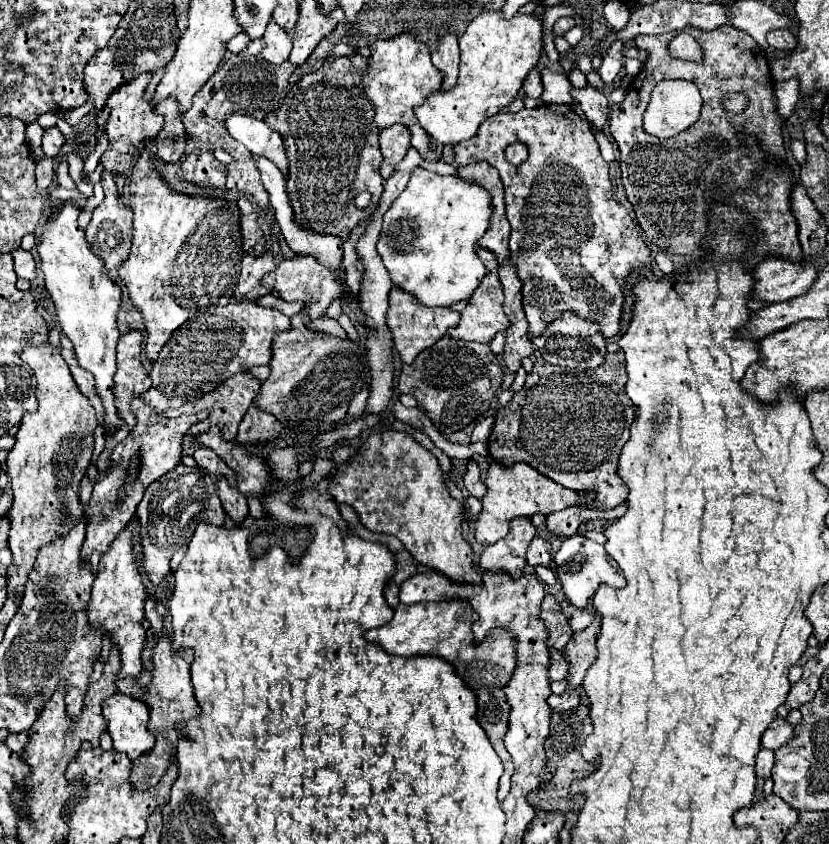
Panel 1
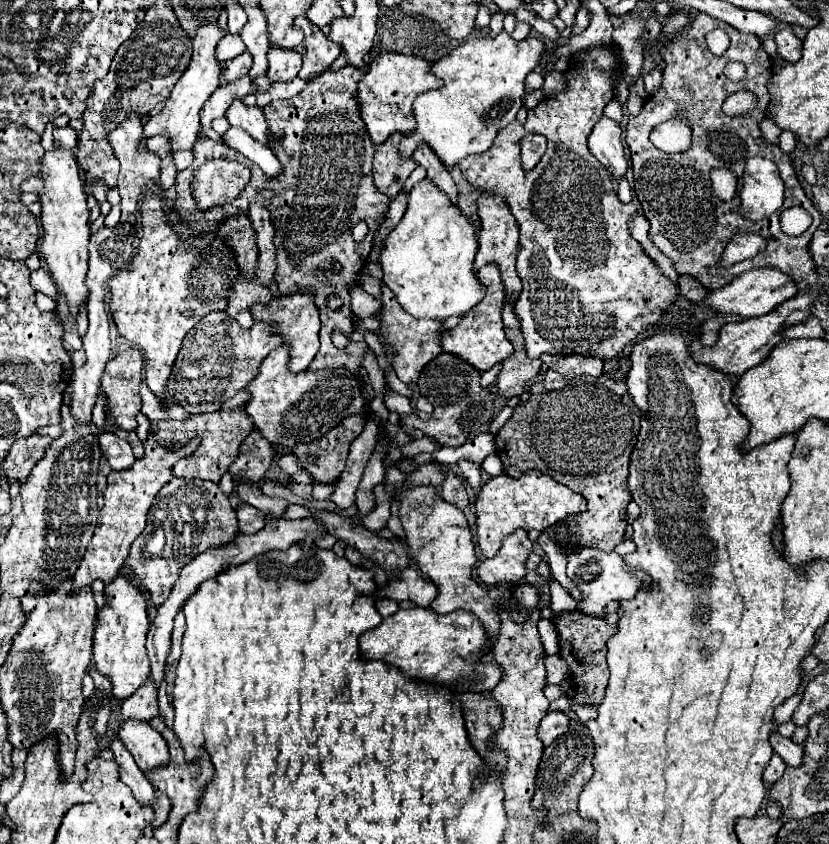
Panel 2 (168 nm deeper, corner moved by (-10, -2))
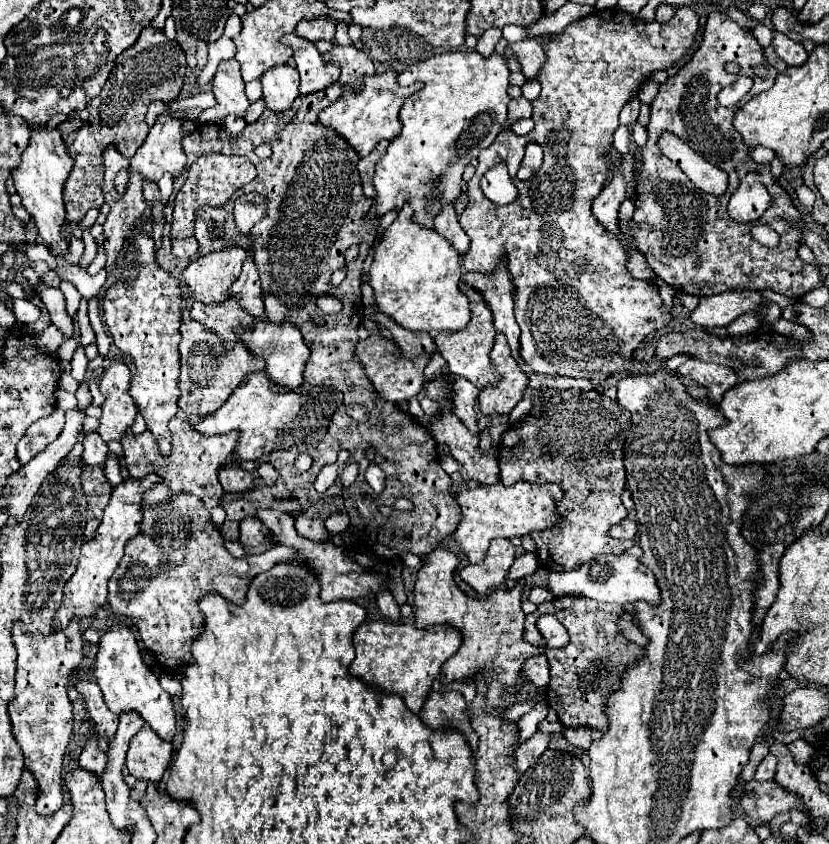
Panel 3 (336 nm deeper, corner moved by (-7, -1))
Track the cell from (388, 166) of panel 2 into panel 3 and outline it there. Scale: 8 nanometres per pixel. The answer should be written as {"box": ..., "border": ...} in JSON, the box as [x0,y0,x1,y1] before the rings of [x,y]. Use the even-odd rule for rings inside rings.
{"box":[357,141,387,199],"border":[[[381,141],[379,143],[379,147],[373,151],[373,153],[369,153],[367,157],[363,157],[361,161],[359,161],[359,165],[357,165],[357,169],[359,169],[359,175],[361,175],[361,185],[363,185],[363,193],[367,195],[367,197],[371,197],[371,199],[375,199],[375,187],[373,187],[373,173],[375,173],[375,163],[385,155],[385,149],[387,149],[387,141]]]}

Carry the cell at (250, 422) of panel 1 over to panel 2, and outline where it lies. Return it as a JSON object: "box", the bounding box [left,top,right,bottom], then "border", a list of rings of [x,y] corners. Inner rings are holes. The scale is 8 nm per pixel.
{"box":[230,432,274,482],"border":[[[250,432],[248,438],[240,444],[240,452],[236,460],[230,466],[232,478],[238,482],[260,482],[264,478],[264,472],[272,464],[274,458],[274,448],[264,444],[260,438],[260,432]]]}

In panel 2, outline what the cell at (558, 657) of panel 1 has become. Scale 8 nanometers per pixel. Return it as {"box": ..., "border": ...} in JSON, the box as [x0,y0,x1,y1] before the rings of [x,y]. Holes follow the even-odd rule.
{"box":[544,654,568,684],"border":[[[560,654],[546,656],[544,666],[546,666],[546,682],[548,684],[560,684],[562,680],[568,678],[568,668],[564,664],[564,658],[560,658]]]}

